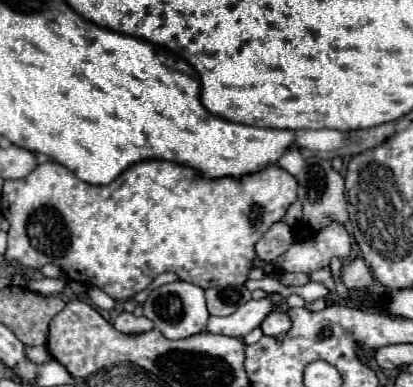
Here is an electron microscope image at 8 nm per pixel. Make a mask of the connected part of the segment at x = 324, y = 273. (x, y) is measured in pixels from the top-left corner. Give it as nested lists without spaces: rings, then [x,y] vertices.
[[[321,268],[317,272],[311,272],[309,278],[311,278],[311,282],[321,282],[329,292],[335,292],[335,280],[333,280],[329,268]]]

